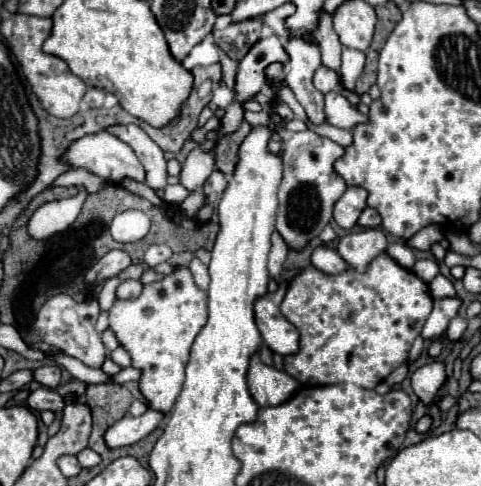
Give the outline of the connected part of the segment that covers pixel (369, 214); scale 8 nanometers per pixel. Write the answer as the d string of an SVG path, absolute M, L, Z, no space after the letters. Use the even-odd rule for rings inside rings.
M365 208L363 214L361 214L361 218L357 220L357 224L365 226L365 228L377 228L377 226L381 226L381 216L373 208Z

